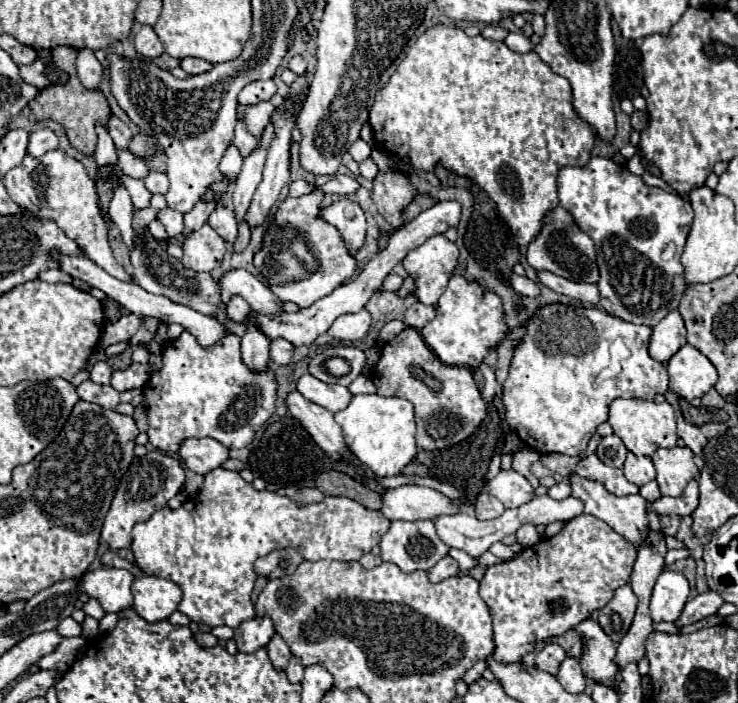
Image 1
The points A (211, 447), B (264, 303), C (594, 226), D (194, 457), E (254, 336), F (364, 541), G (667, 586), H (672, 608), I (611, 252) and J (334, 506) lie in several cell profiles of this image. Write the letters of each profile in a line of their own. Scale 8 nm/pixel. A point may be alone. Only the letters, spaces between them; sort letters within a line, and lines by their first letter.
A D
B
C I
E
F J
G H

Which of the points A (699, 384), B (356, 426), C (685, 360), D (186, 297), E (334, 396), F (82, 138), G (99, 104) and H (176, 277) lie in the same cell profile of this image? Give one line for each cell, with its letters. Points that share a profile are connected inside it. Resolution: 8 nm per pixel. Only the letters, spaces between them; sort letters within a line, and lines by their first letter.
A C
B
D H
E
F G

